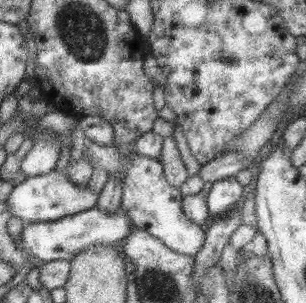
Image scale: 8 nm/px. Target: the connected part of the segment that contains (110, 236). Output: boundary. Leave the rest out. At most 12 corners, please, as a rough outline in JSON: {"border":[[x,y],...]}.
{"border":[[93,206],[56,221],[24,223],[21,248],[70,261],[129,235],[125,212]]}

